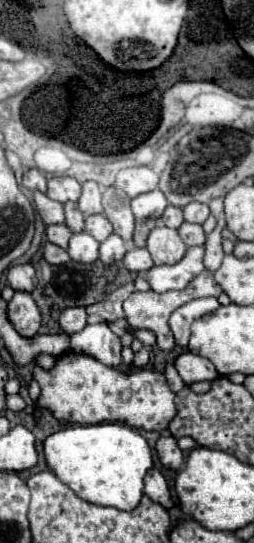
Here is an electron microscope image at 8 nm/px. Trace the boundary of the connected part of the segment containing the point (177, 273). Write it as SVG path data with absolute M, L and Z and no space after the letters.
M193 246L185 252L185 256L171 266L153 266L147 272L147 280L155 292L169 292L169 290L183 290L203 268L203 246Z

